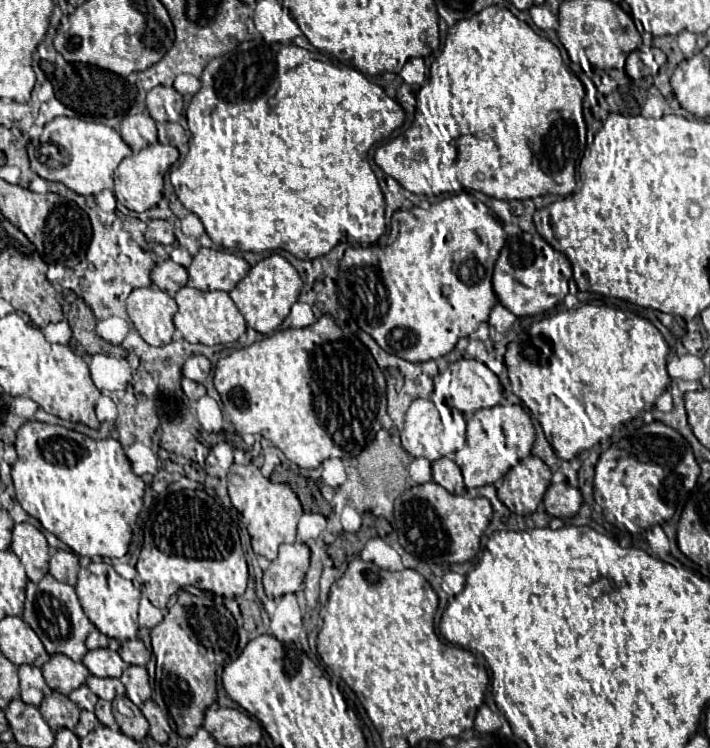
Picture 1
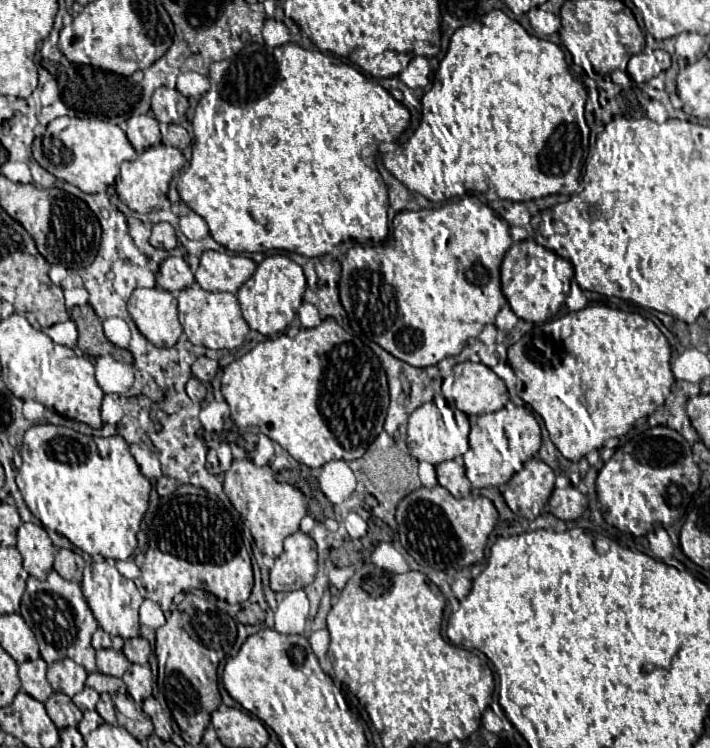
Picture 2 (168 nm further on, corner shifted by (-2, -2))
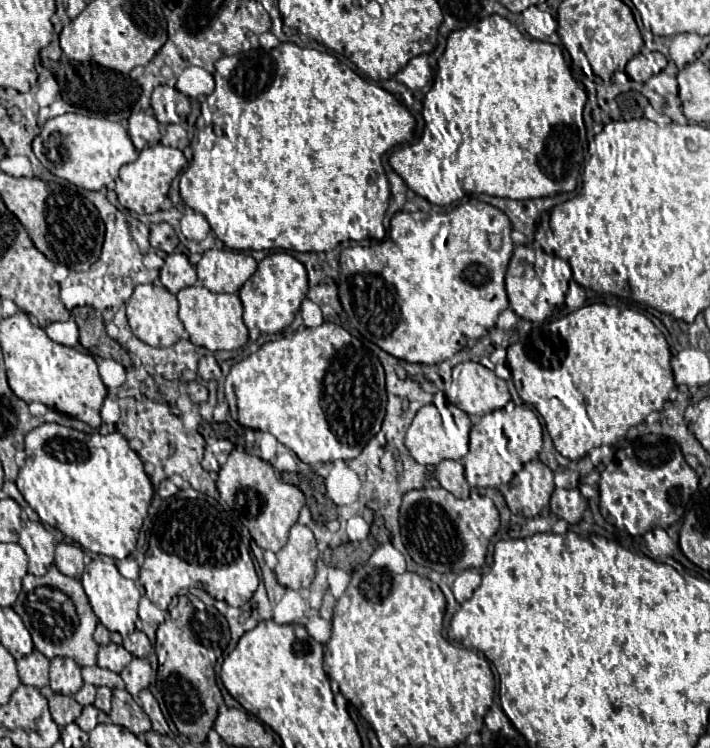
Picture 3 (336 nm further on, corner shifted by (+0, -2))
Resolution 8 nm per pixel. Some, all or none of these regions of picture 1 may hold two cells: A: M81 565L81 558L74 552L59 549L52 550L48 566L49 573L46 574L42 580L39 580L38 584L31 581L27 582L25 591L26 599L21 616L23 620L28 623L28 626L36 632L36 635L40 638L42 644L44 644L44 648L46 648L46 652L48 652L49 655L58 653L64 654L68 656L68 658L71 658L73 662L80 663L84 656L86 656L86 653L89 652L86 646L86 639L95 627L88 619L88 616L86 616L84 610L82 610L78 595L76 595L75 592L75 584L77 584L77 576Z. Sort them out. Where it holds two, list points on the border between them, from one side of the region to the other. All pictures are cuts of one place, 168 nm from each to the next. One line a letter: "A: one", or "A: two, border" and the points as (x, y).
A: two, border (48, 573), (59, 581), (69, 583), (74, 587)

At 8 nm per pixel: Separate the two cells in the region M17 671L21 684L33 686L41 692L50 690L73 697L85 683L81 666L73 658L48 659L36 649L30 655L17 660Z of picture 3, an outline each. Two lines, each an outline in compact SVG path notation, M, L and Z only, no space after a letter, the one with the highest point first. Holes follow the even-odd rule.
M34 649L30 655L17 660L17 671L21 684L38 688L41 692L49 687L49 668L51 659Z
M56 657L51 659L48 687L50 692L73 697L84 683L81 666L78 666L73 658Z

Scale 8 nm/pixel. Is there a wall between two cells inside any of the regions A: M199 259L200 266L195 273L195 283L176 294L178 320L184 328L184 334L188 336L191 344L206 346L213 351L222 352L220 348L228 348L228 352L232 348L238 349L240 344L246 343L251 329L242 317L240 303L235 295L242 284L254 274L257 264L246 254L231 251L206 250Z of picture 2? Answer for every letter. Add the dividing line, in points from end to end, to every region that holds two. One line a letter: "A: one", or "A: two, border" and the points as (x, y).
A: two, border (195, 283), (208, 291), (229, 291), (234, 295)

